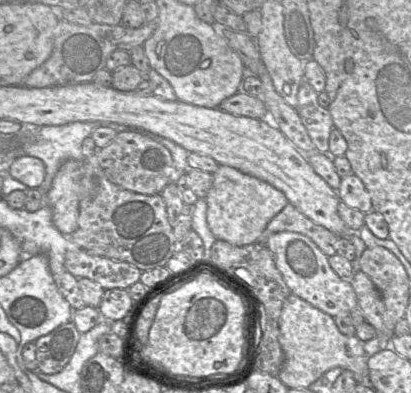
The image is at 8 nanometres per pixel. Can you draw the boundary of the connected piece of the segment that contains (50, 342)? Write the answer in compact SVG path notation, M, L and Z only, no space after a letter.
M69 321L36 339L38 370L45 374L60 372L73 356L80 335L74 323Z

